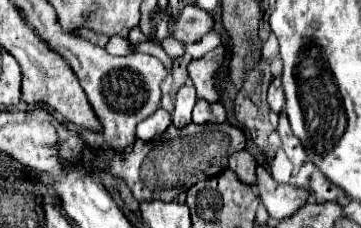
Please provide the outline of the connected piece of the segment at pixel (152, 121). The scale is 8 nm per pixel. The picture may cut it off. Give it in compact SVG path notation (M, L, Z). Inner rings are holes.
M158 108L152 116L148 116L146 120L142 120L142 122L138 124L138 128L136 128L136 136L138 136L140 140L148 142L148 140L160 136L170 124L172 124L170 114L168 114L164 108Z

